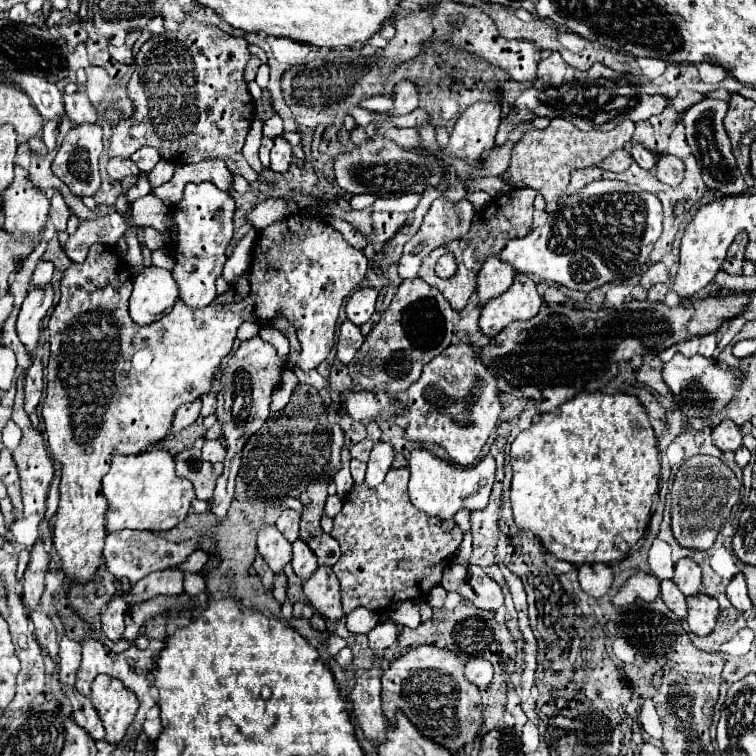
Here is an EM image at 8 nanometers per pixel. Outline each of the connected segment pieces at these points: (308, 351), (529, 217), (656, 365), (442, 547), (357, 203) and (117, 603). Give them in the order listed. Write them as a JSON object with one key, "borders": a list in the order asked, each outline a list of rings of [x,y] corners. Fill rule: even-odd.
{"borders":[[[[297,213],[259,233],[251,253],[251,265],[245,275],[231,283],[225,293],[217,295],[209,307],[193,311],[183,301],[177,301],[173,311],[163,315],[159,321],[137,325],[129,317],[131,273],[113,253],[115,251],[111,247],[93,243],[85,263],[73,263],[65,269],[61,279],[61,301],[49,319],[51,357],[47,365],[43,421],[51,457],[61,465],[61,501],[55,513],[53,541],[61,569],[73,583],[91,581],[103,561],[107,501],[101,493],[101,481],[109,471],[111,457],[115,453],[145,453],[167,437],[177,407],[211,391],[215,367],[231,351],[237,329],[243,321],[287,319],[297,323],[301,327],[297,333],[301,343],[297,365],[303,371],[315,369],[321,361],[325,361],[333,347],[335,321],[339,307],[343,305],[343,297],[347,297],[349,291],[363,281],[367,271],[367,257],[363,251],[351,247],[339,231],[307,213]]],[[[513,189],[509,193],[503,193],[503,195],[495,197],[495,199],[491,199],[489,205],[475,215],[469,233],[461,241],[457,239],[457,241],[453,241],[447,247],[435,249],[423,261],[423,267],[421,267],[421,273],[419,273],[421,279],[425,279],[429,285],[437,287],[443,293],[443,297],[451,303],[451,307],[455,311],[461,311],[467,305],[467,301],[473,295],[473,291],[475,291],[475,285],[477,285],[475,277],[477,277],[481,265],[485,263],[485,257],[501,253],[503,247],[507,245],[507,241],[511,241],[513,237],[525,237],[531,231],[531,225],[533,225],[533,199],[535,199],[535,195],[537,195],[537,191],[533,191],[533,189]],[[449,251],[453,253],[453,257],[457,261],[457,271],[449,279],[439,279],[437,273],[435,273],[437,259],[441,255],[447,255]]],[[[653,357],[649,363],[643,363],[643,367],[637,371],[637,381],[645,383],[653,391],[657,391],[663,397],[667,397],[669,395],[669,389],[665,385],[663,377],[661,377],[661,369],[663,369],[663,361],[659,357]]],[[[401,467],[401,469],[389,469],[385,481],[375,489],[369,489],[367,485],[355,485],[351,493],[345,497],[341,513],[333,519],[331,535],[341,545],[341,557],[337,565],[333,565],[333,571],[341,583],[341,601],[345,613],[353,611],[355,607],[381,611],[397,601],[425,599],[429,589],[441,581],[445,563],[455,555],[463,539],[457,527],[451,533],[445,533],[441,529],[441,519],[427,517],[411,503],[407,493],[407,481],[409,481],[409,469]],[[369,525],[377,535],[369,535]]],[[[369,193],[353,195],[353,199],[351,199],[351,207],[353,207],[353,209],[365,209],[365,207],[373,205],[375,199],[377,199],[377,197],[375,197],[375,195],[369,195]]],[[[123,597],[111,599],[107,603],[107,609],[101,613],[101,629],[103,629],[107,639],[111,639],[111,641],[123,639],[125,611],[127,611],[127,603]]]]}

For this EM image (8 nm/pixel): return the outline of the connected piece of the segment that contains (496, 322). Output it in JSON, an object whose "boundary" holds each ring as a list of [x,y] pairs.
{"boundary":[[[515,275],[513,285],[499,297],[487,301],[481,309],[479,327],[487,337],[495,337],[511,321],[533,319],[543,305],[537,283],[529,275]]]}

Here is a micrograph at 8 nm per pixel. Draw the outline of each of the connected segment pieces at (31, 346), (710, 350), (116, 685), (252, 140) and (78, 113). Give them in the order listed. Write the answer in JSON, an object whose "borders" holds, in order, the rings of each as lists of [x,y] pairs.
{"borders":[[[[41,285],[41,287],[31,287],[29,295],[25,297],[19,317],[17,317],[17,333],[21,343],[25,343],[25,347],[29,351],[35,351],[37,341],[39,341],[39,329],[41,329],[41,321],[47,315],[47,311],[53,305],[53,285]]],[[[709,333],[709,335],[703,335],[703,337],[701,337],[699,353],[701,353],[703,357],[713,357],[715,347],[717,347],[717,339],[715,339],[715,335],[713,335],[713,333]]],[[[97,675],[91,691],[91,703],[105,727],[105,741],[121,741],[137,713],[137,695],[111,675]]],[[[252,121],[250,131],[247,134],[242,149],[242,153],[246,161],[253,170],[257,171],[257,173],[261,173],[263,169],[263,166],[258,157],[258,150],[260,147],[261,138],[263,136],[262,127],[262,121]]],[[[73,93],[73,95],[65,95],[65,111],[71,117],[73,123],[97,123],[99,113],[97,109],[89,103],[89,99],[85,97],[85,93]]]]}

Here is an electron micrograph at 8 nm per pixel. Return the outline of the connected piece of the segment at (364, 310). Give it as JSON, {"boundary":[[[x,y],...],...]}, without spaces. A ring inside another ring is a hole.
{"boundary":[[[361,289],[355,291],[349,299],[349,303],[345,305],[347,311],[347,319],[351,319],[355,325],[363,325],[371,319],[373,311],[375,311],[375,301],[377,301],[379,291],[377,289]]]}

